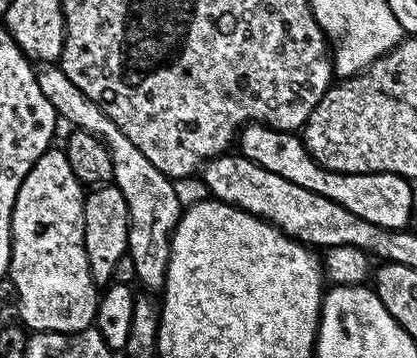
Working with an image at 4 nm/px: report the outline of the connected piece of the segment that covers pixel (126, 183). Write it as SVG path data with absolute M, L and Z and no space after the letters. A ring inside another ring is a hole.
M54 63L37 70L40 91L58 115L67 117L77 129L88 131L100 138L112 155L113 184L115 184L128 206L129 237L127 256L136 268L137 282L149 292L159 292L167 275L170 262L170 239L184 211L180 197L174 187L175 182L154 167L144 153L117 127L102 108L90 99L64 75L64 71Z

